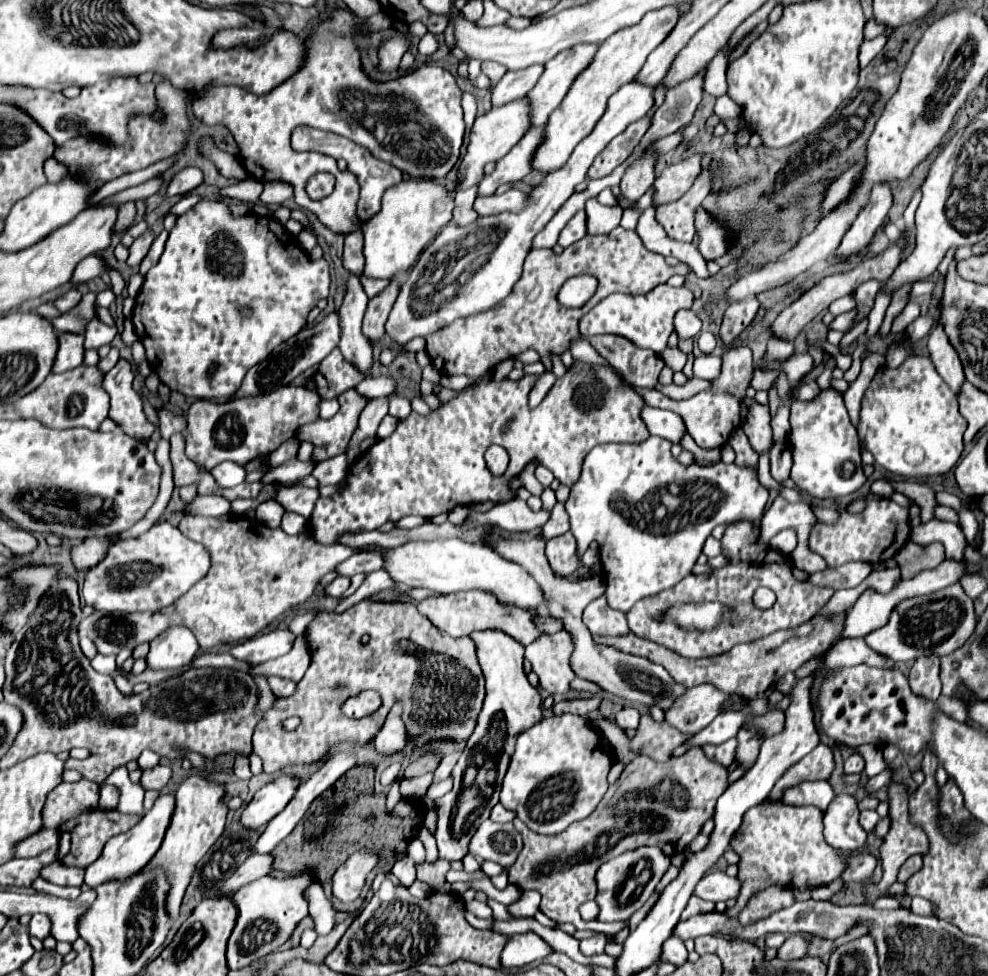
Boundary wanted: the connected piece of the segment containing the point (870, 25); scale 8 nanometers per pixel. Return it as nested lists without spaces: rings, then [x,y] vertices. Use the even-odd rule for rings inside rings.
[[[869,19],[867,25],[865,25],[865,39],[875,39],[877,35],[881,35],[885,31],[887,31],[887,27],[883,23],[877,23],[875,19]]]

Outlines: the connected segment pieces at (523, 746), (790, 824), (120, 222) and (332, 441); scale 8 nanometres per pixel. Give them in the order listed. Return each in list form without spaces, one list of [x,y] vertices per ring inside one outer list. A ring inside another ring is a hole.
[[[547,715],[545,719],[541,719],[541,723],[535,723],[535,727],[529,727],[529,731],[523,731],[517,737],[515,743],[515,753],[511,755],[511,763],[509,769],[505,773],[503,779],[503,787],[501,787],[501,797],[499,803],[505,809],[511,809],[517,813],[517,817],[535,833],[541,835],[555,835],[565,831],[571,823],[585,819],[603,799],[609,783],[607,783],[607,775],[611,769],[611,759],[607,755],[607,751],[601,747],[601,739],[597,735],[597,731],[593,729],[593,725],[581,717],[581,715]]]
[[[769,799],[745,813],[743,825],[731,841],[731,849],[741,857],[741,893],[737,905],[727,909],[727,915],[731,917],[739,915],[753,893],[769,885],[783,885],[789,889],[813,889],[827,885],[843,873],[845,861],[841,855],[847,855],[847,851],[837,851],[823,839],[823,813],[817,807],[793,807],[785,803],[771,803]]]
[[[129,201],[119,211],[119,217],[117,217],[117,223],[115,223],[115,233],[125,231],[133,223],[133,217],[135,217],[135,203]]]
[[[355,389],[341,393],[337,397],[337,401],[341,407],[331,419],[327,419],[327,421],[319,419],[319,421],[307,423],[305,427],[299,427],[299,431],[297,431],[299,441],[313,443],[313,461],[315,463],[331,459],[339,453],[345,453],[345,449],[351,441],[351,435],[357,427],[359,413],[367,405],[367,399],[363,395],[359,395]]]

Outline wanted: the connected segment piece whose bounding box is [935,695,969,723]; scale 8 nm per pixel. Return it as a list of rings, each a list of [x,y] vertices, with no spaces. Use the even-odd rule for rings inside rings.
[[[941,695],[935,703],[937,703],[937,707],[941,707],[941,711],[945,711],[951,719],[957,719],[957,721],[961,721],[961,723],[967,723],[967,721],[969,721],[969,717],[967,717],[969,709],[967,709],[967,705],[963,705],[963,701]]]

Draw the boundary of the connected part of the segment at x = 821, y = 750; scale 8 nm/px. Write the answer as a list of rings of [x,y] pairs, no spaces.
[[[821,743],[813,749],[813,753],[805,755],[801,761],[797,761],[793,767],[785,771],[785,775],[775,783],[769,799],[781,801],[785,789],[795,787],[797,783],[803,783],[803,781],[829,781],[833,769],[835,769],[833,751]]]

